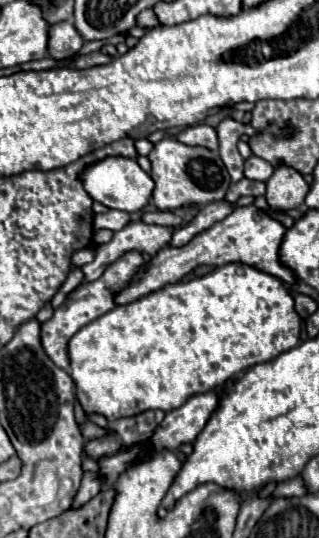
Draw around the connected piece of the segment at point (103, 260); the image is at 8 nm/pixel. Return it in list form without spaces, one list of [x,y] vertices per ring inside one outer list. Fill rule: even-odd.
[[[134,222],[126,228],[114,232],[112,240],[108,244],[98,246],[94,262],[82,266],[84,270],[84,282],[92,282],[102,276],[102,272],[116,262],[120,256],[124,256],[130,250],[140,252],[142,256],[154,256],[160,248],[164,248],[172,240],[174,228],[172,226],[156,226],[156,224],[144,224]]]

